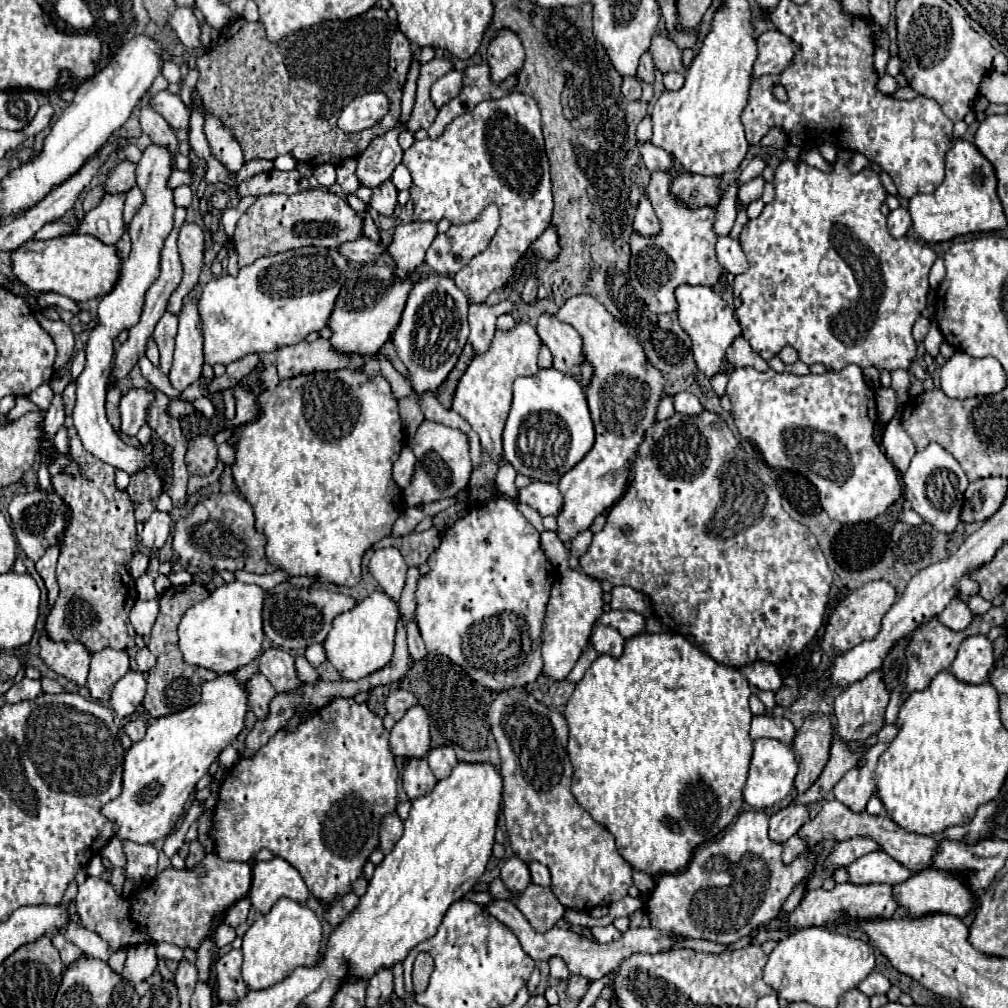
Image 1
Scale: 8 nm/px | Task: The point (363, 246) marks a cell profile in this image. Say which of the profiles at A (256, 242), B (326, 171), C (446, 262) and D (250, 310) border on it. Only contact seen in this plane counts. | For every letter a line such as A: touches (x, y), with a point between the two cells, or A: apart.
A: touches (352, 240)
B: apart
C: apart
D: touches (343, 255)

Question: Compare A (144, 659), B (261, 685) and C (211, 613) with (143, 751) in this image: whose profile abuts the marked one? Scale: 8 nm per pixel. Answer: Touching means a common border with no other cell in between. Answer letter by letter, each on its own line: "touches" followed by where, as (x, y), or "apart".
A: apart
B: touches (246, 697)
C: touches (226, 673)

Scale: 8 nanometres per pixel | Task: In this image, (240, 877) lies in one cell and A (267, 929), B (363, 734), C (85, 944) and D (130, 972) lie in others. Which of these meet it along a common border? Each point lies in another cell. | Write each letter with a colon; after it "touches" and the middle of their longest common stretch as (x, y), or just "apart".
A: apart
B: touches (229, 861)
C: touches (95, 934)
D: touches (141, 943)

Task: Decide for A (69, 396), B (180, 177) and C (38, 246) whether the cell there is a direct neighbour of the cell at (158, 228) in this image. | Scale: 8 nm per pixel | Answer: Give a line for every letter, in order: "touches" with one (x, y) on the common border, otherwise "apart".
A: touches (75, 397)
B: touches (168, 179)
C: touches (115, 281)

